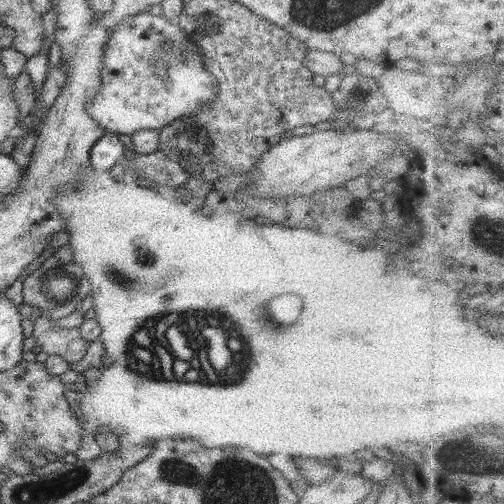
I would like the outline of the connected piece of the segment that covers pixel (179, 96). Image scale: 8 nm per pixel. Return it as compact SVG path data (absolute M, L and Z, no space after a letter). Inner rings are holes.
M143 11L123 18L111 32L101 55L99 92L85 104L85 112L101 125L105 132L131 135L137 130L158 130L173 120L191 116L195 108L207 104L217 94L217 81L203 65L198 47L186 36L176 22Z

